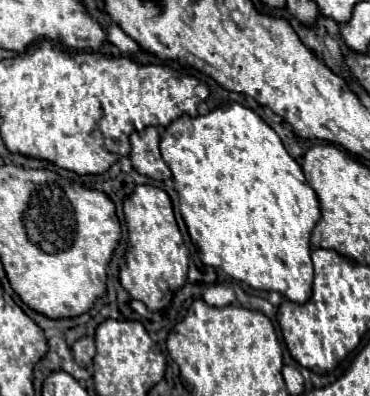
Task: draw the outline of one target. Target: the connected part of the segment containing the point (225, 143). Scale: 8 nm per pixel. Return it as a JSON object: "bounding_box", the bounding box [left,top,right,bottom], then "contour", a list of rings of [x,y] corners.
{"bounding_box":[160,103,320,303],"contour":[[[228,103],[228,105],[224,105],[224,107],[220,107],[220,109],[214,109],[214,111],[210,111],[208,115],[202,115],[202,117],[188,117],[188,115],[182,115],[180,119],[176,119],[176,121],[172,121],[168,127],[166,127],[166,131],[164,131],[164,137],[162,137],[162,141],[160,141],[160,153],[162,153],[162,159],[166,161],[166,165],[170,167],[170,171],[172,171],[172,177],[174,177],[174,189],[176,189],[176,193],[178,193],[178,214],[175,214],[175,219],[178,225],[178,218],[184,221],[184,225],[186,228],[182,228],[181,230],[187,230],[190,236],[190,239],[198,249],[200,249],[200,259],[202,259],[202,263],[204,265],[210,265],[210,267],[214,267],[214,269],[222,269],[226,275],[230,275],[232,279],[236,279],[236,281],[242,281],[242,283],[246,283],[248,287],[252,287],[252,289],[260,289],[260,291],[276,291],[276,293],[280,293],[280,295],[284,295],[288,301],[294,301],[294,303],[306,303],[308,299],[310,299],[310,295],[312,295],[312,261],[310,261],[310,237],[312,237],[312,229],[314,229],[314,225],[316,225],[316,221],[320,219],[320,205],[318,205],[318,197],[316,197],[316,193],[314,193],[314,189],[308,185],[308,181],[306,181],[306,177],[304,177],[304,173],[302,173],[302,169],[300,169],[300,165],[288,155],[288,151],[284,149],[284,145],[282,145],[282,141],[280,141],[280,137],[276,135],[276,131],[272,129],[272,127],[268,127],[252,109],[248,109],[248,107],[242,107],[240,103]]]}

